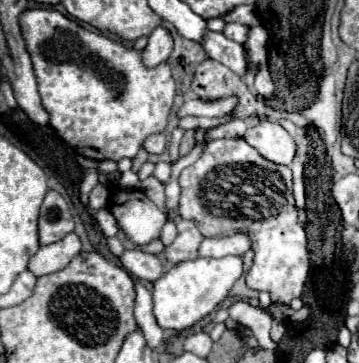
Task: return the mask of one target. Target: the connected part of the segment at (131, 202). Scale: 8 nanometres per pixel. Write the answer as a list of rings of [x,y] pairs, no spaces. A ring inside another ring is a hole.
[[[114,190],[110,210],[118,222],[118,228],[136,246],[144,246],[156,240],[168,220],[166,214],[140,190]]]

